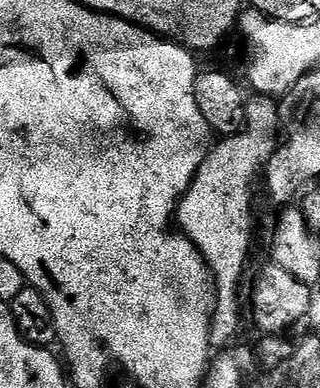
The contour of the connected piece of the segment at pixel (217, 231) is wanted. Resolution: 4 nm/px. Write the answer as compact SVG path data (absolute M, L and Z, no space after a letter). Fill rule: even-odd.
M251 95L246 98L243 128L212 144L177 210L178 228L195 245L215 282L215 309L210 325L213 349L230 346L239 329L239 285L243 281L247 256L251 253L251 232L255 229L251 188L258 177L260 180L268 159L277 148L277 141L263 134L263 109L271 109L274 105L276 108L274 97Z

